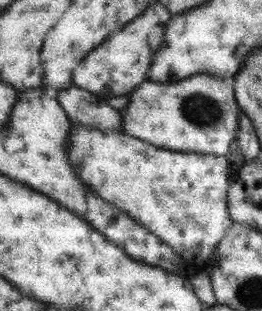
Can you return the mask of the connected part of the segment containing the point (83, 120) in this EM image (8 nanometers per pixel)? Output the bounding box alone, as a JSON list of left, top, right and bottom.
[55,87,121,131]

